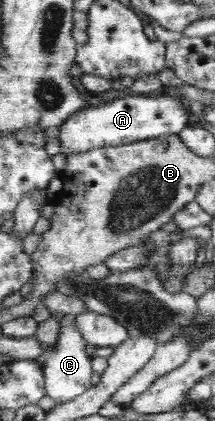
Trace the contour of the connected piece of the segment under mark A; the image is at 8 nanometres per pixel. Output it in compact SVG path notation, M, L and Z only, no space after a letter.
M119 96L119 100L115 98L107 99L103 105L99 105L99 108L83 108L71 114L69 118L61 125L58 126L57 140L60 144L60 153L63 156L69 156L69 154L81 154L82 151L95 150L97 147L103 146L121 146L123 144L129 144L137 142L137 140L145 140L146 138L157 138L164 134L180 134L180 132L191 123L192 120L187 118L185 110L181 108L182 104L179 104L182 100L175 100L169 98L169 96L161 96L161 98L137 98L137 96Z

